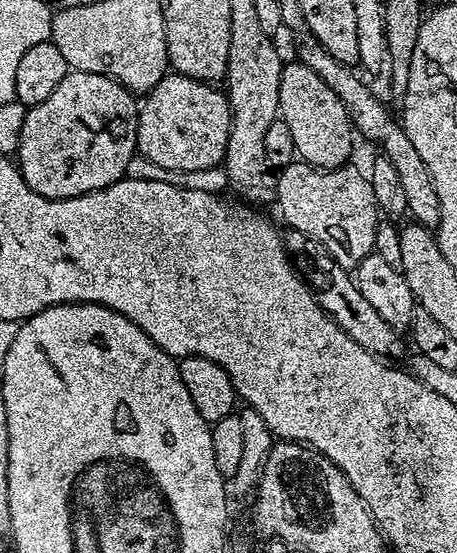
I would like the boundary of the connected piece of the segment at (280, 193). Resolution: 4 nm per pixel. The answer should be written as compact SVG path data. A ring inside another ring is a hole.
M300 160L286 166L284 170L277 174L277 200L276 209L281 209L281 214L285 217L285 222L289 225L290 231L298 230L314 238L343 269L354 271L357 265L365 257L374 253L375 232L379 221L379 209L376 204L375 192L372 185L364 173L362 175L353 167L353 164L336 166L333 170L319 170L308 166L306 162Z

